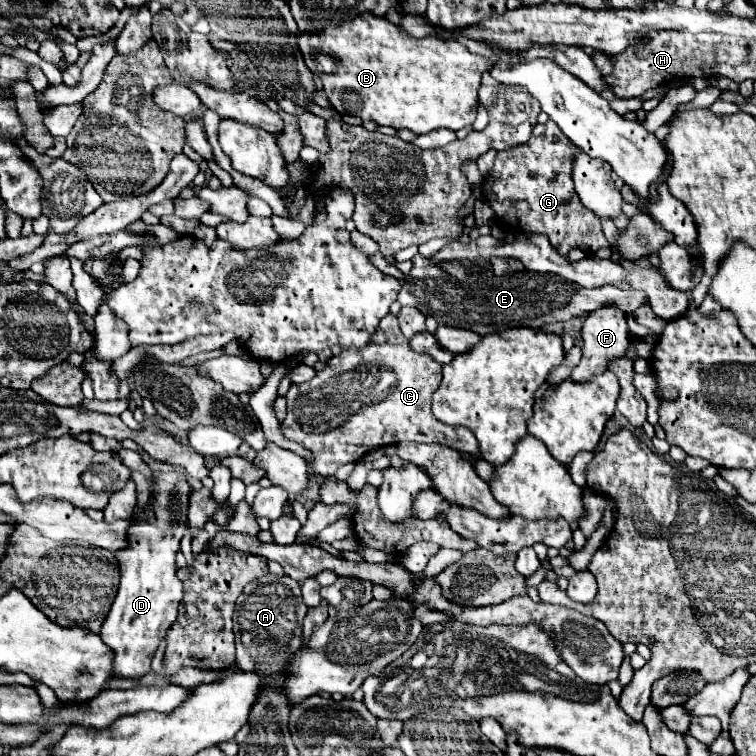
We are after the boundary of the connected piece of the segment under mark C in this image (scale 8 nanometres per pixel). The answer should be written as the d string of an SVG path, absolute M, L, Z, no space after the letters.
M390 313L378 325L378 331L370 339L368 347L360 351L342 351L332 357L326 363L326 369L318 371L312 381L292 385L286 393L288 413L282 433L286 439L312 453L308 467L302 457L274 443L266 443L266 447L256 453L254 465L266 471L272 485L278 485L294 495L306 485L310 471L310 487L300 491L300 497L318 501L320 483L316 481L316 475L330 477L338 467L356 463L372 449L386 447L390 443L442 443L456 447L456 451L478 455L478 441L470 429L448 427L432 415L432 393L440 387L440 381L442 365L426 353L416 353L402 335L398 319Z

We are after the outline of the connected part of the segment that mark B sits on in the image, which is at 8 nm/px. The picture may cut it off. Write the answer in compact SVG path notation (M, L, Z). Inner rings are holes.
M366 13L366 15L356 15L352 21L344 21L344 23L336 23L336 25L328 25L320 31L302 31L298 33L298 49L302 51L302 57L304 57L304 63L306 67L310 67L310 71L320 77L322 85L324 85L324 93L328 97L328 101L332 103L332 107L338 111L338 113L350 113L350 115L358 115L362 121L374 121L378 125L388 125L388 127L394 127L394 129L410 129L418 135L422 133L430 133L438 127L446 127L446 129L452 129L452 131L458 131L462 127L468 127L474 123L476 119L476 105L478 105L478 87L480 87L480 77L484 71L490 71L492 67L492 61L488 57L480 57L480 55L474 55L470 53L464 45L460 45L458 41L454 39L440 39L436 35L428 35L428 37L412 37L408 35L400 25L394 25L390 23L386 17L378 17L374 13Z

